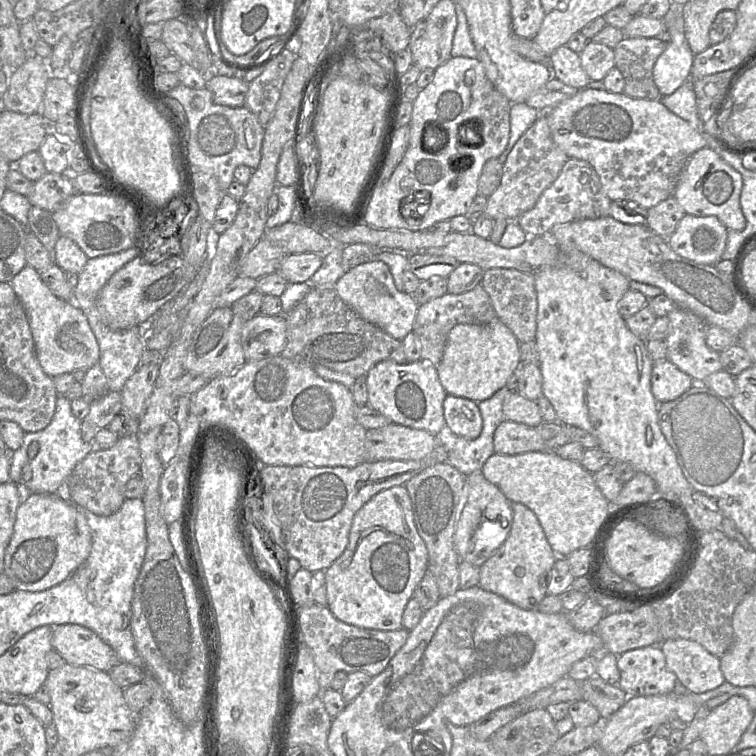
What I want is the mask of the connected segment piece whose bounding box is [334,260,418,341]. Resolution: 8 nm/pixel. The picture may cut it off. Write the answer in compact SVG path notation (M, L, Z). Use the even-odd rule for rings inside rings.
M373 260L352 267L337 280L334 290L361 318L394 339L401 341L412 331L418 304L411 294L397 290L389 267L384 262Z

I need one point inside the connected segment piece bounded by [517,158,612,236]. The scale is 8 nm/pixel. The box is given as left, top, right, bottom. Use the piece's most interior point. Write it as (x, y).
(576, 194)

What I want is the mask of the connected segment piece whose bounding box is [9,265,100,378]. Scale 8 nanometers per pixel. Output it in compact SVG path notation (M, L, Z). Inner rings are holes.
M29 265L9 283L25 310L39 364L48 376L54 378L75 370L88 370L98 364L100 349L97 339L87 317L73 300L56 297Z

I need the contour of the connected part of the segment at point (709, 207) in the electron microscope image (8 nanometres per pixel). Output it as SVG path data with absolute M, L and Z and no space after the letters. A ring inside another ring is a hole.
M704 147L694 153L687 161L673 197L686 214L715 216L728 230L742 231L747 224L740 205L742 188L742 175L727 164L717 151L710 147Z

